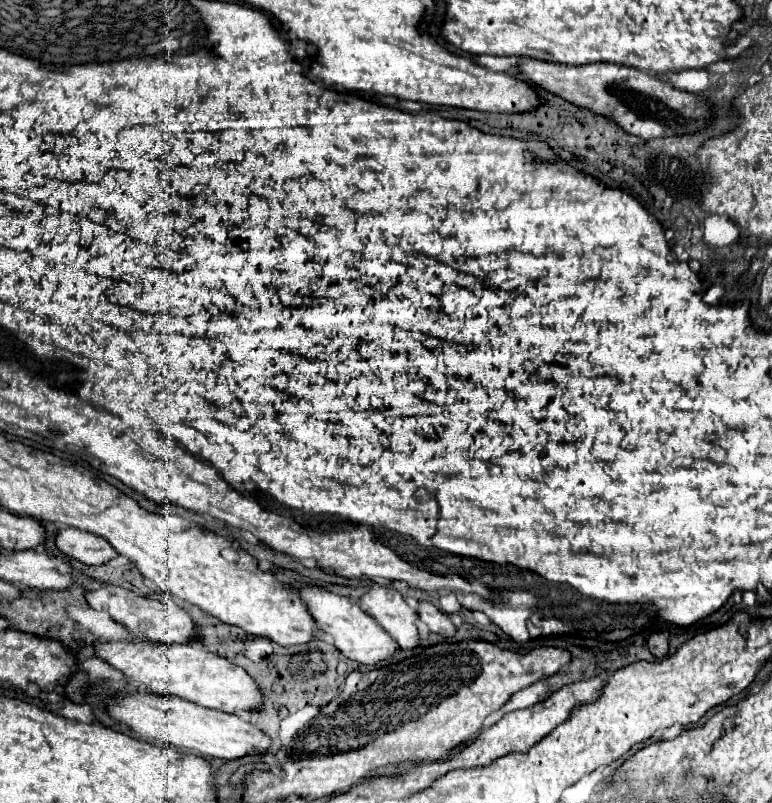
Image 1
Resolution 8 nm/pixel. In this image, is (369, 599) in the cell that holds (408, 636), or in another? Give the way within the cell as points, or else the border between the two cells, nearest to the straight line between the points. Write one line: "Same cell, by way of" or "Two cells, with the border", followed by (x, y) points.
Same cell, by way of (391, 625)

